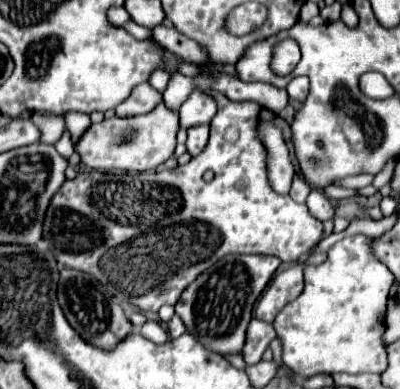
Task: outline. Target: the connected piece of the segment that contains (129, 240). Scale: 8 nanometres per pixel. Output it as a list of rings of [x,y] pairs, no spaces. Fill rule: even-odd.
[[[209,91],[215,101],[217,101],[217,115],[213,117],[210,123],[209,141],[205,145],[205,149],[193,157],[187,165],[177,165],[175,169],[165,169],[165,171],[153,171],[153,173],[133,173],[133,175],[111,175],[111,173],[101,173],[101,171],[81,171],[77,173],[75,179],[67,179],[61,189],[53,195],[45,219],[43,219],[43,243],[51,243],[49,251],[53,253],[53,257],[57,259],[57,263],[69,267],[69,269],[77,269],[83,273],[89,273],[93,277],[97,277],[97,281],[101,281],[101,285],[105,285],[105,289],[111,295],[121,297],[123,301],[133,301],[141,311],[157,311],[161,305],[175,305],[177,299],[181,297],[181,293],[185,291],[185,287],[201,273],[205,271],[209,265],[217,263],[219,257],[225,257],[229,253],[259,253],[259,255],[273,255],[279,257],[283,263],[293,263],[297,261],[303,253],[307,253],[309,249],[313,249],[321,239],[323,239],[323,223],[315,217],[311,217],[311,213],[307,211],[307,205],[299,205],[295,203],[289,195],[277,195],[269,183],[267,183],[267,169],[265,169],[265,149],[261,145],[261,141],[257,139],[257,123],[259,123],[259,105],[253,101],[229,101],[225,95],[217,93],[217,91]],[[235,125],[239,127],[239,139],[235,143],[225,143],[223,139],[223,131]]]

